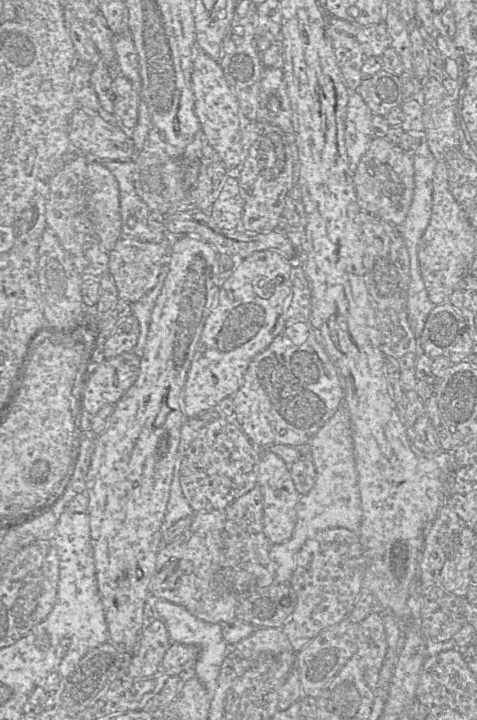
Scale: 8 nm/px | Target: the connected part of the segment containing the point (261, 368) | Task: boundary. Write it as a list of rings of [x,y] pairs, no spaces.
[[[308,326],[308,337],[302,345],[293,344],[284,333],[250,362],[241,387],[233,395],[233,420],[256,447],[283,444],[300,447],[310,442],[317,431],[343,405],[344,391],[337,369],[318,340],[318,334]]]

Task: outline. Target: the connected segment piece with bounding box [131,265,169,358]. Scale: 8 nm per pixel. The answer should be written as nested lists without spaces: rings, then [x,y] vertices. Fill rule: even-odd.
[[[163,265],[158,276],[157,284],[154,286],[154,288],[145,294],[140,300],[131,305],[131,314],[136,317],[139,323],[139,337],[132,352],[139,358],[141,358],[143,355],[152,310],[159,294],[161,293],[168,272],[169,266]]]

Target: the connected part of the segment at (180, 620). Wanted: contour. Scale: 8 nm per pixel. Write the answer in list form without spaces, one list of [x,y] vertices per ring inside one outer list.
[[[149,596],[144,607],[144,613],[147,620],[158,617],[165,623],[172,642],[193,644],[198,647],[199,654],[192,673],[201,681],[206,689],[209,701],[211,701],[218,686],[218,677],[222,663],[232,646],[225,641],[221,625],[205,622],[180,605],[165,599],[153,599]]]

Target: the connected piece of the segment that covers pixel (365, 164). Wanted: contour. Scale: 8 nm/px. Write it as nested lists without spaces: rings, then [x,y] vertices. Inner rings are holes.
[[[374,137],[353,172],[353,183],[360,210],[399,226],[404,222],[412,202],[413,156],[406,154],[398,144],[390,142],[386,137]]]

